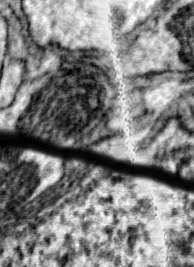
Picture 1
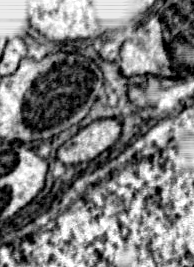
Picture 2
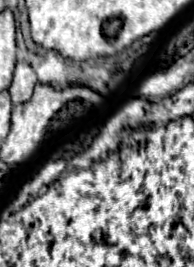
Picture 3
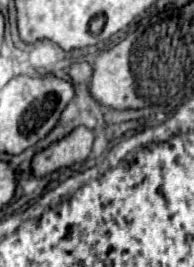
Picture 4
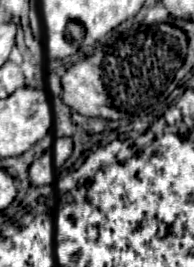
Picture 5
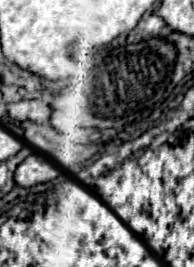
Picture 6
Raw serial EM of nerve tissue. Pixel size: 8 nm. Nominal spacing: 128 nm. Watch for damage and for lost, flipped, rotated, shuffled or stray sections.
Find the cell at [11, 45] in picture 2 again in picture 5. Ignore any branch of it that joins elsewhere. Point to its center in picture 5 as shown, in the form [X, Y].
[5, 82]

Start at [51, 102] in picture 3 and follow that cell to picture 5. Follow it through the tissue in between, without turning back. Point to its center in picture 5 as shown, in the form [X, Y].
[14, 125]

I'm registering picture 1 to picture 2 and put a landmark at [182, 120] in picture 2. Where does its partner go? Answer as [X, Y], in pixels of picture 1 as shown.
[178, 124]

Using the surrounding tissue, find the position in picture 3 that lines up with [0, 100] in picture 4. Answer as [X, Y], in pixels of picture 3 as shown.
[21, 121]

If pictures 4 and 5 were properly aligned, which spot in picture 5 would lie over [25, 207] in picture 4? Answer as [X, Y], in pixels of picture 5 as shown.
[39, 205]

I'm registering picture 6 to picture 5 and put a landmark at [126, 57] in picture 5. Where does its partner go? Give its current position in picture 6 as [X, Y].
[132, 58]

